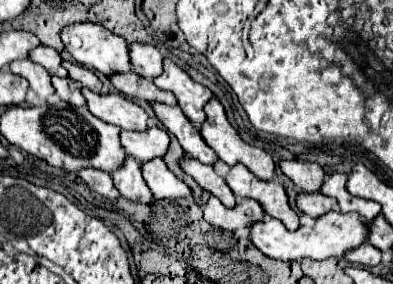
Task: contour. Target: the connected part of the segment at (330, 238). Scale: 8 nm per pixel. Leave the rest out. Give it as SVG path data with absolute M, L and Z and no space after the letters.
M323 213L321 217L315 219L311 227L301 225L297 231L287 231L285 225L277 219L269 221L257 221L249 227L249 237L253 245L265 253L271 259L281 259L281 261L299 261L299 259L327 259L327 257L339 257L343 259L345 251L355 249L357 245L365 243L367 239L367 227L359 219L357 213Z

